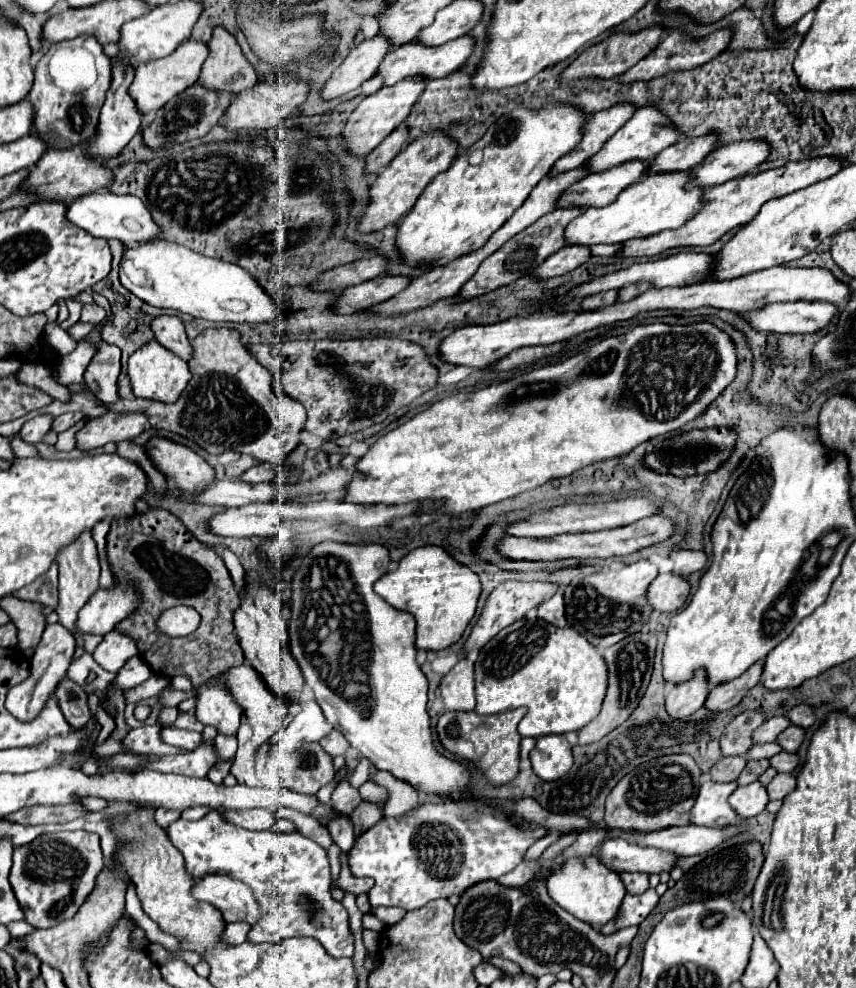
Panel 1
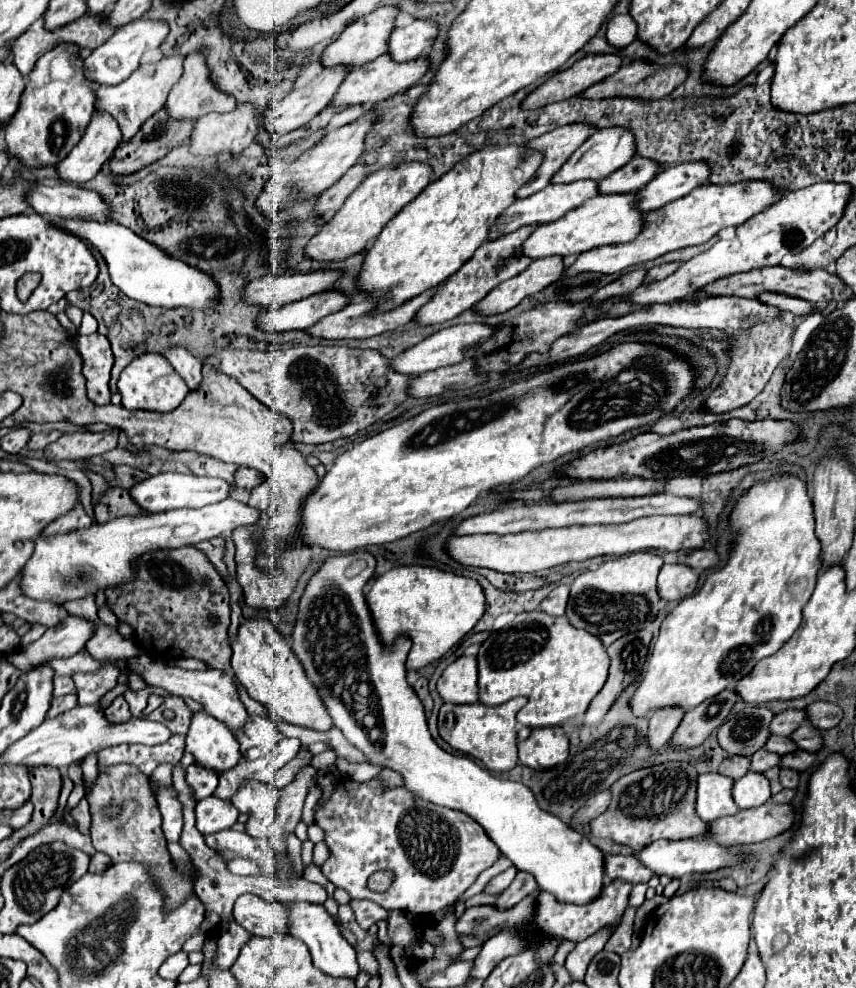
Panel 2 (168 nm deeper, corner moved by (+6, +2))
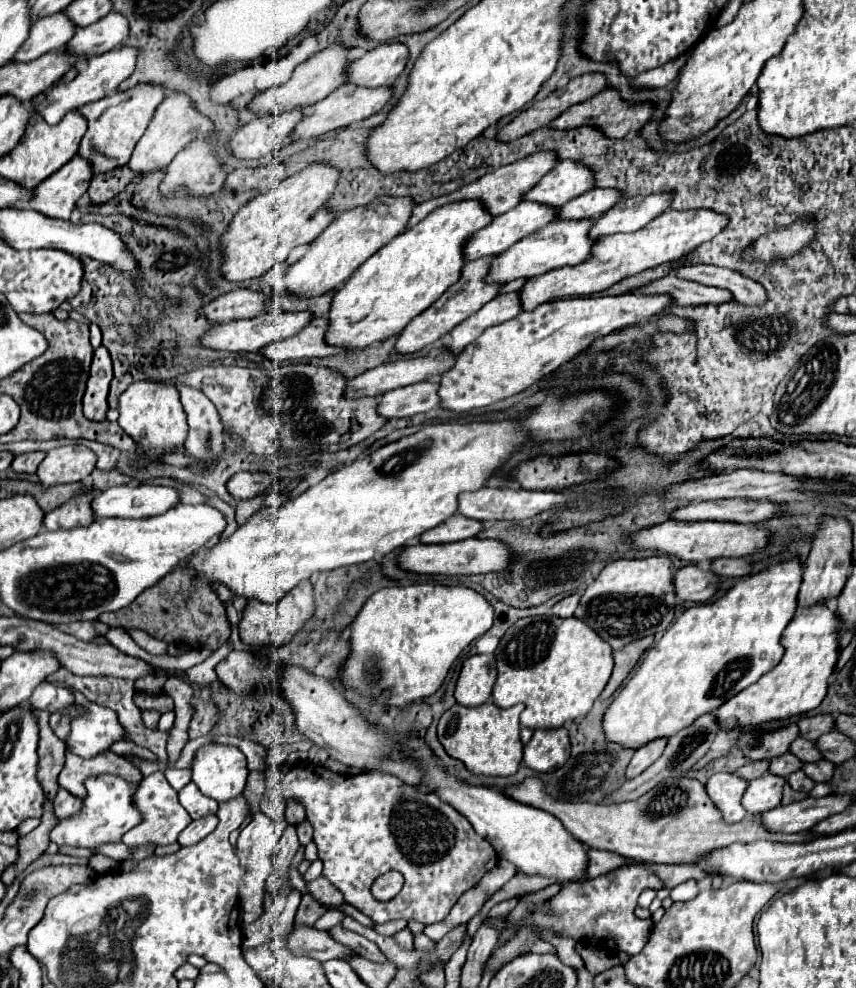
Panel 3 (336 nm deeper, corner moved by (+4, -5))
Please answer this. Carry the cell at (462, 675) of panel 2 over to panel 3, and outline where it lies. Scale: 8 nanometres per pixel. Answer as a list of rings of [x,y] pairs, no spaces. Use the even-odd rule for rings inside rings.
[[[477,654],[463,662],[457,684],[455,700],[461,706],[481,706],[489,700],[495,682],[495,658],[493,654]]]

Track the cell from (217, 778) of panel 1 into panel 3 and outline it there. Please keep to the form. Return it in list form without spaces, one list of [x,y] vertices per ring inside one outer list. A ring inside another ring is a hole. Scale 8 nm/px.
[[[211,814],[209,818],[201,818],[201,820],[193,820],[181,834],[179,834],[179,844],[181,846],[193,846],[197,842],[201,842],[205,836],[209,836],[215,828],[217,828],[219,818],[215,814]]]

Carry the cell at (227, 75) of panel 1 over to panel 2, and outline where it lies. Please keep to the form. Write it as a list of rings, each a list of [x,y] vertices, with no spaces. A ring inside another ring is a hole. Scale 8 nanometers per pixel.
[[[195,53],[185,59],[185,69],[181,79],[173,85],[163,109],[171,119],[195,121],[207,113],[227,113],[235,107],[231,95],[223,95],[211,87],[203,55]]]

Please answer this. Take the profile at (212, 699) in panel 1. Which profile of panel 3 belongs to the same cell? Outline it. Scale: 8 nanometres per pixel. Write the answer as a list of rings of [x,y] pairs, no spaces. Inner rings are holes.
[[[211,742],[195,752],[191,772],[193,782],[205,796],[225,802],[245,790],[249,770],[239,748]]]

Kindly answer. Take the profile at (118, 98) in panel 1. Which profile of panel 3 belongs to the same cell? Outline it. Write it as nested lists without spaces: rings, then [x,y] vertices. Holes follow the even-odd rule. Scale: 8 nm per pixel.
[[[77,154],[61,170],[57,170],[57,174],[51,174],[39,184],[39,188],[35,188],[31,208],[51,218],[69,220],[77,200],[87,192],[91,178],[93,172],[89,170],[89,164]]]

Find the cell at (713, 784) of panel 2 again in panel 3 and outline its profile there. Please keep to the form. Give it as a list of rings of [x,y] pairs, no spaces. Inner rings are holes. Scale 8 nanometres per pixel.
[[[713,774],[709,778],[709,782],[705,784],[705,790],[709,794],[709,798],[713,800],[713,804],[717,806],[717,810],[721,810],[723,822],[741,822],[747,812],[741,806],[741,796],[747,788],[747,782],[743,782],[743,778],[735,776],[735,774]]]

